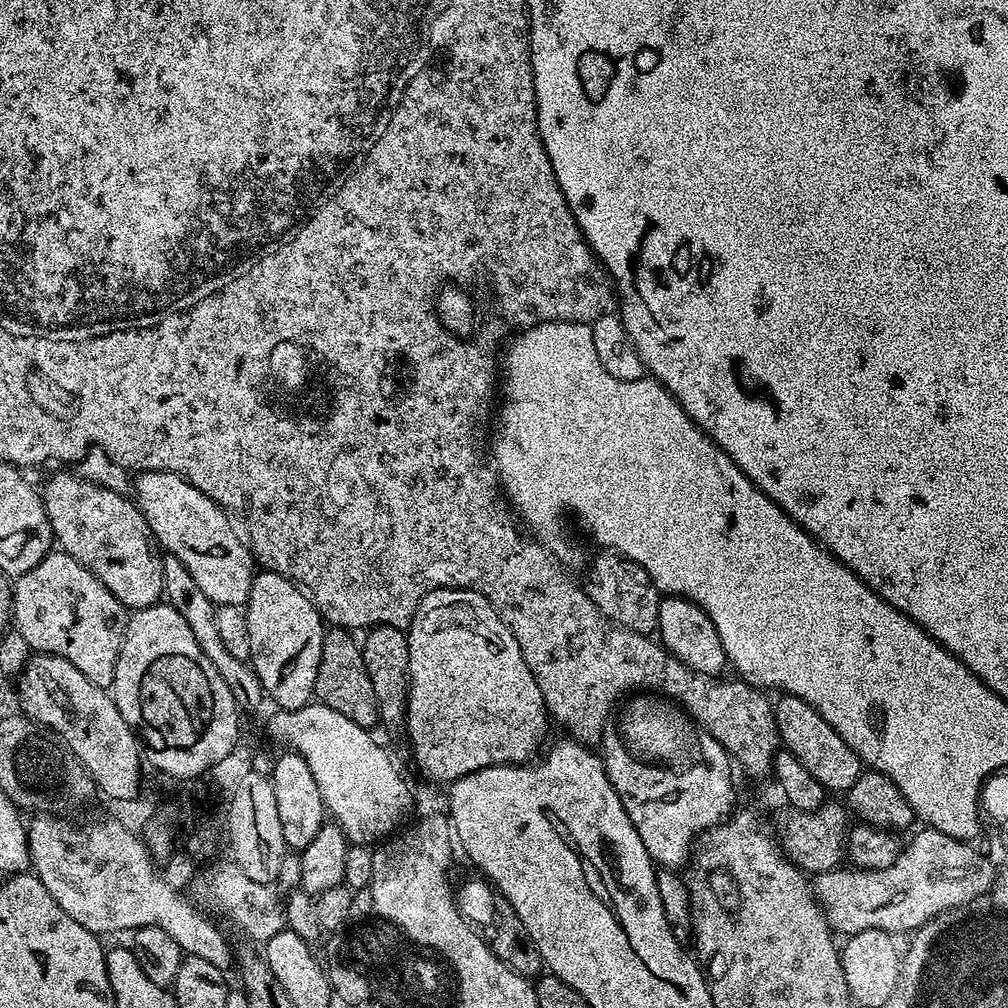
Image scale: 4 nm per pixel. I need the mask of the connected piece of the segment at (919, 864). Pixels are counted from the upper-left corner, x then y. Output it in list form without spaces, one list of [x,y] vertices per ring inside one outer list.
[[[924,826],[921,829],[902,848],[906,854],[906,910],[914,912],[916,922],[946,906],[957,905],[963,909],[983,892],[985,895],[991,889],[994,879],[993,861],[988,861],[976,846],[942,834],[937,828]]]

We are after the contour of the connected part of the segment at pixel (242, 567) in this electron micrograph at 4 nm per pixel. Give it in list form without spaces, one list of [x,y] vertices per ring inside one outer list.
[[[173,472],[139,473],[134,480],[134,503],[140,509],[140,513],[144,515],[144,521],[147,522],[155,543],[167,555],[178,558],[178,562],[182,562],[182,566],[186,566],[190,570],[190,578],[194,578],[194,582],[198,582],[198,586],[202,590],[202,594],[206,594],[206,598],[210,598],[217,606],[247,605],[254,575],[254,557],[252,549],[242,539],[241,533],[237,529],[237,533],[232,529],[233,521],[230,519],[229,513],[219,508],[206,494],[202,494],[202,490],[198,490],[184,477],[176,476]]]

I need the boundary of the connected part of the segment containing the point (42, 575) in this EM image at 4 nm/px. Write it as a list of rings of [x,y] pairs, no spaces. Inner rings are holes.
[[[53,550],[34,566],[34,570],[26,570],[26,574],[15,577],[12,586],[12,614],[14,630],[26,638],[29,649],[33,653],[46,656],[66,658],[70,666],[75,666],[78,674],[86,674],[94,686],[108,690],[112,687],[114,678],[114,666],[118,662],[118,654],[124,637],[124,625],[126,623],[126,609],[86,566],[79,564],[74,558],[70,558],[64,552]]]

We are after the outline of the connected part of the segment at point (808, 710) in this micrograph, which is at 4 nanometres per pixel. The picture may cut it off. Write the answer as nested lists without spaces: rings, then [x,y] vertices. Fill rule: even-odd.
[[[787,694],[781,695],[779,699],[780,701],[778,699],[775,701],[772,713],[778,726],[781,745],[810,772],[810,777],[816,779],[829,793],[847,793],[848,788],[854,786],[854,782],[860,777],[862,771],[860,756],[850,750],[850,746],[846,746],[844,739],[806,701],[798,699],[797,696],[789,696]]]

